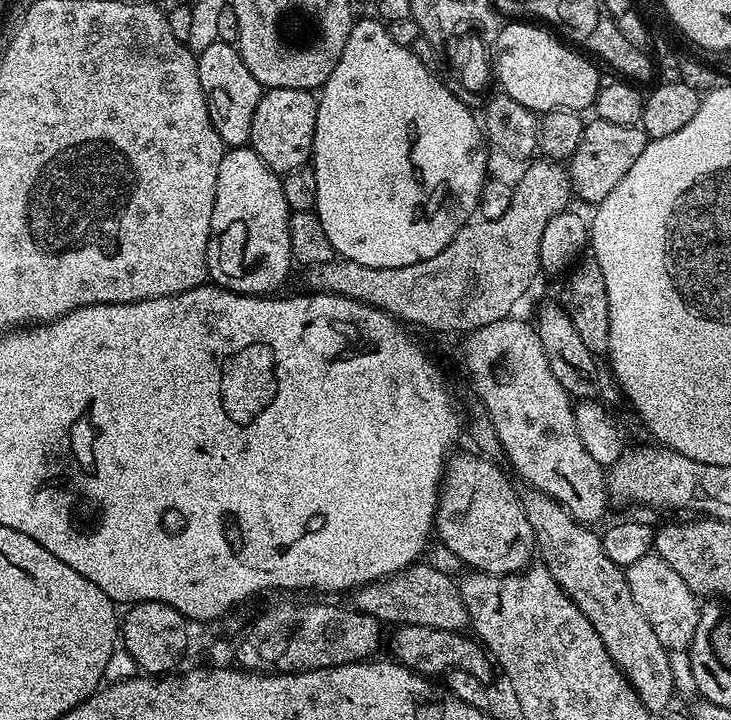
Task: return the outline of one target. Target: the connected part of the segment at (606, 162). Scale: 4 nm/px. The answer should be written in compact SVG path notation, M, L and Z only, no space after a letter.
M589 119L582 130L582 142L578 142L578 150L574 150L572 159L566 164L573 193L581 196L589 206L602 203L610 190L614 190L614 186L618 186L618 182L630 174L630 166L638 162L638 154L646 150L649 139L643 127L635 124L614 126L614 122Z

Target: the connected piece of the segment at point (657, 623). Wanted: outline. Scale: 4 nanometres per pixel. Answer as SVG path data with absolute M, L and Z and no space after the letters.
M649 554L638 558L638 562L626 569L630 594L634 598L634 606L642 610L642 618L650 622L650 630L658 634L658 642L669 650L684 650L694 638L694 630L698 626L700 604L695 592L682 582L676 573L661 556Z

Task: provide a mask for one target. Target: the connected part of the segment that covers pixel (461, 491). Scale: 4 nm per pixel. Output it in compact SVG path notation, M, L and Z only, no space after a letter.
M471 451L470 453L459 452L449 455L444 466L444 478L440 482L440 497L436 503L434 525L439 543L454 550L454 554L458 554L461 565L478 572L509 576L515 572L524 571L533 563L536 535L534 530L530 530L530 522L526 522L526 510L522 510L520 492L512 489L512 484L508 481L509 473L507 471L504 473L496 465L499 463L479 454L473 454Z

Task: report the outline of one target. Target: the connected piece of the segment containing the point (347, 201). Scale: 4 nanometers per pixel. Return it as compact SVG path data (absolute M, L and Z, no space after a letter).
M357 19L350 30L350 38L346 38L346 47L342 49L342 58L338 58L338 66L334 66L334 74L326 78L324 87L319 89L316 105L316 129L314 130L314 146L310 167L314 170L314 178L318 178L318 202L314 209L316 217L322 222L326 234L330 237L330 246L334 246L337 257L353 260L362 266L410 266L419 260L434 258L434 254L442 254L446 246L462 230L464 224L473 219L480 206L480 191L488 172L489 145L482 131L481 121L443 84L437 73L426 70L422 62L411 48L398 46L394 38L390 38L387 27L379 19Z

